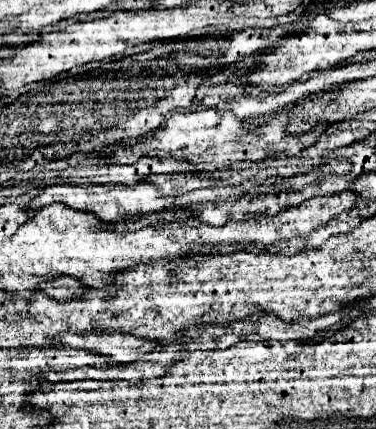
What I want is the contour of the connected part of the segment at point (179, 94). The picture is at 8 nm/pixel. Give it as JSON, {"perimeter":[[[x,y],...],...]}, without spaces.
{"perimeter":[[[187,85],[170,89],[167,96],[160,100],[160,110],[171,112],[178,109],[188,109],[196,95],[196,89]]]}

